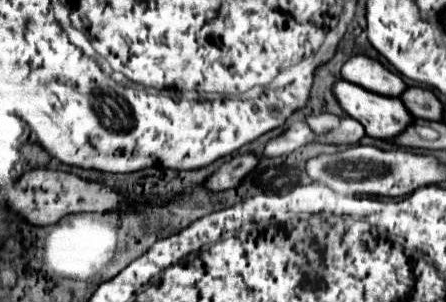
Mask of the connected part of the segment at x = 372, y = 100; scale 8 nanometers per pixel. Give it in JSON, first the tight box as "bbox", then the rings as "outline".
{"bbox":[333,80,413,140],"outline":[[[337,80],[337,84],[333,84],[333,96],[335,96],[335,100],[339,102],[339,106],[343,108],[345,114],[349,114],[351,118],[355,118],[363,124],[365,132],[371,138],[389,140],[389,138],[397,136],[397,132],[401,132],[401,128],[407,128],[407,124],[413,120],[399,98],[373,94],[373,92],[369,92],[365,88],[359,88],[357,84],[351,84],[347,80]]]}

